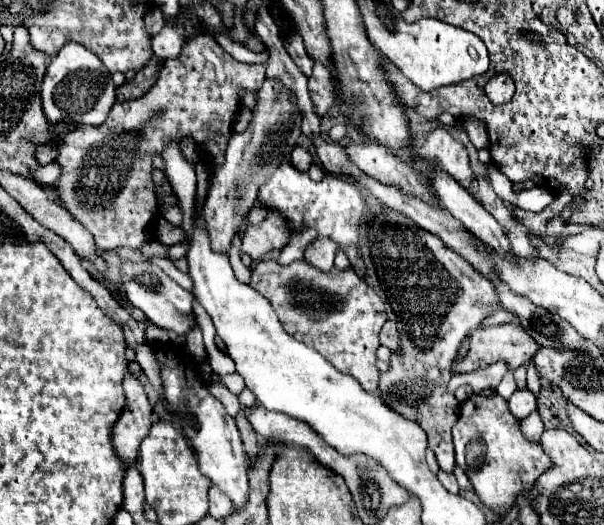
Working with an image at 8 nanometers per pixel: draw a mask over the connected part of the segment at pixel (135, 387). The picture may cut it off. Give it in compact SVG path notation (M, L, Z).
M126 376L122 388L126 394L126 406L112 430L112 438L118 456L122 456L124 460L136 460L138 446L152 424L152 406L146 398L144 386L134 376Z

